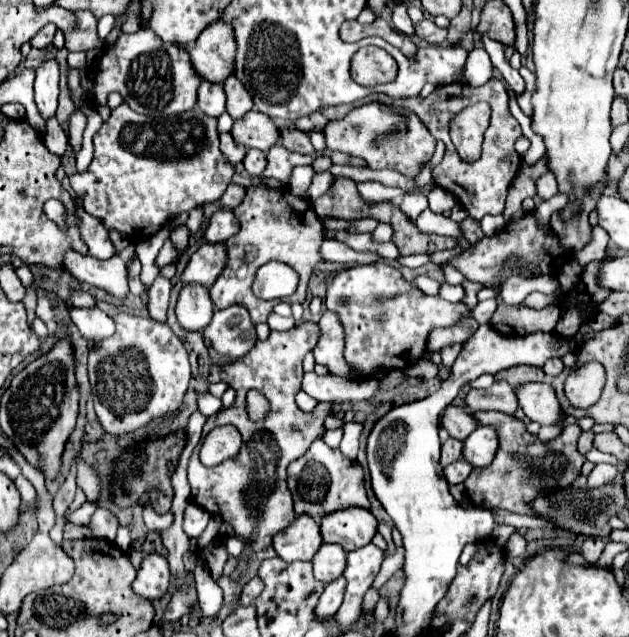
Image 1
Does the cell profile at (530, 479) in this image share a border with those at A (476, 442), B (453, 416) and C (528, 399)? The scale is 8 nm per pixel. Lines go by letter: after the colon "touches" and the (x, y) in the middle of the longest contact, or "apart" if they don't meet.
A: touches (496, 448)
B: touches (474, 419)
C: touches (574, 423)

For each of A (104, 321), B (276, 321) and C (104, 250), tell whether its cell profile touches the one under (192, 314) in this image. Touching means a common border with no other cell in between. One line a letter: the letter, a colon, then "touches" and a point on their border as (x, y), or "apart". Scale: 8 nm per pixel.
A: apart
B: apart
C: apart

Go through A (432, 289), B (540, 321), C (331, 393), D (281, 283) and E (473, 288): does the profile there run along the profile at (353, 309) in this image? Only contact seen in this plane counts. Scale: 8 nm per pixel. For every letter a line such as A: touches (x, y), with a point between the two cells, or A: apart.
A: touches (423, 291)
B: touches (495, 311)
C: touches (366, 376)
D: apart
E: touches (468, 307)

